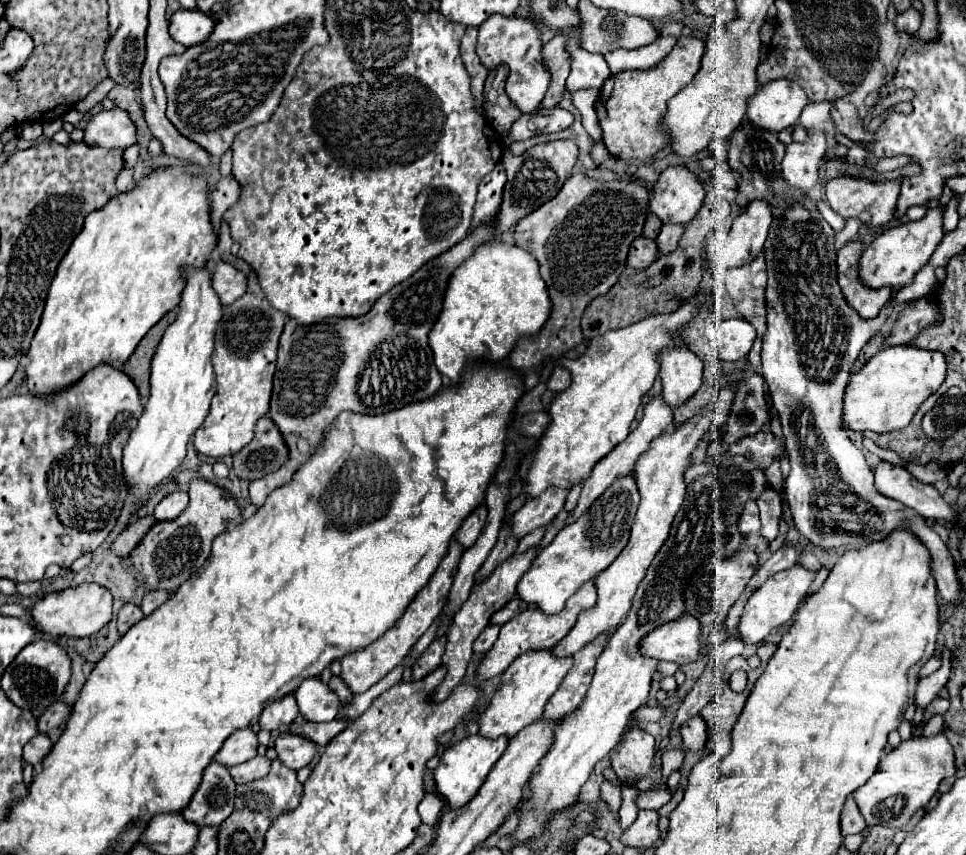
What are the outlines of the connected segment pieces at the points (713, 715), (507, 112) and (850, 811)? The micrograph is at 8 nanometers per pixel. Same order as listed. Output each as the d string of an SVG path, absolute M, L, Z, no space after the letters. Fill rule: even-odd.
M765 660L761 664L761 668L757 670L747 670L749 672L749 684L743 692L735 694L727 684L723 688L723 694L711 698L711 702L699 712L699 716L707 722L707 730L709 730L709 742L707 742L707 750L713 750L713 748L719 748L719 742L721 742L721 752L723 756L729 752L729 744L731 744L731 728L733 724L737 722L745 702L747 702L747 696L755 684L755 680L763 674L763 668L765 668Z
M505 66L489 70L489 76L485 80L485 90L483 90L485 116L499 134L505 134L505 130L509 130L509 126L521 116L521 112L513 106L513 102L505 94L505 78L507 78Z
M853 796L847 798L845 808L841 812L841 834L859 834L865 828L865 820L861 818L861 812L857 810L857 804L853 802Z

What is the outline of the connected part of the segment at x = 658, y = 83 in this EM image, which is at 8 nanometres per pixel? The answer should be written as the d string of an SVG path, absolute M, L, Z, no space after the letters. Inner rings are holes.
M681 36L657 66L649 70L625 70L605 80L595 108L603 128L603 144L615 158L625 162L647 160L669 144L667 136L659 128L659 120L667 110L667 100L685 88L701 68L703 52L705 42L701 38Z

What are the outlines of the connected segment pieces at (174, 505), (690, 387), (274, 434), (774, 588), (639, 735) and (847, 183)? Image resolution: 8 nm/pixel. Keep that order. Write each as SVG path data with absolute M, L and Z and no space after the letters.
M173 492L169 496L165 496L157 508L155 508L155 518L161 522L161 520L173 520L177 518L189 504L189 496L187 492Z
M667 346L657 356L663 380L663 398L671 408L693 396L701 386L703 362L687 346Z
M269 416L255 426L255 438L233 456L233 472L241 480L257 480L277 470L287 460L287 446Z
M795 564L787 570L781 570L777 572L775 576L767 578L763 582L761 588L757 588L751 598L745 602L745 608L741 612L741 618L739 618L739 624L737 624L737 636L745 642L745 644L761 644L767 640L769 632L781 624L785 624L799 608L801 600L805 598L811 582L815 580L815 572L811 570L805 570L803 566Z
M631 728L623 734L621 744L611 752L611 766L621 782L631 778L641 780L653 768L655 740L651 734L639 728Z
M833 178L825 186L825 196L833 212L837 212L841 218L859 218L871 232L875 228L885 226L893 218L893 206L897 204L897 194L899 194L899 184L901 180L889 180L889 182L861 182L859 178Z

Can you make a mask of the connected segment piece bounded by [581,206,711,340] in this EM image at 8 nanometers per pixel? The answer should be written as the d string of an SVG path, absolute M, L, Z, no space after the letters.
M703 206L699 210L699 214L685 226L685 232L679 240L679 248L673 254L657 258L647 270L641 270L633 276L621 276L617 280L617 284L613 286L613 290L597 296L589 304L589 308L585 310L583 320L581 320L581 328L583 328L583 334L587 340L601 336L609 330L625 328L625 326L635 324L653 314L673 312L673 310L677 310L681 300L685 300L687 296L693 296L697 292L697 286L701 282L701 270L703 270L701 252L703 252L705 238L711 232L707 214L709 214L709 208Z

